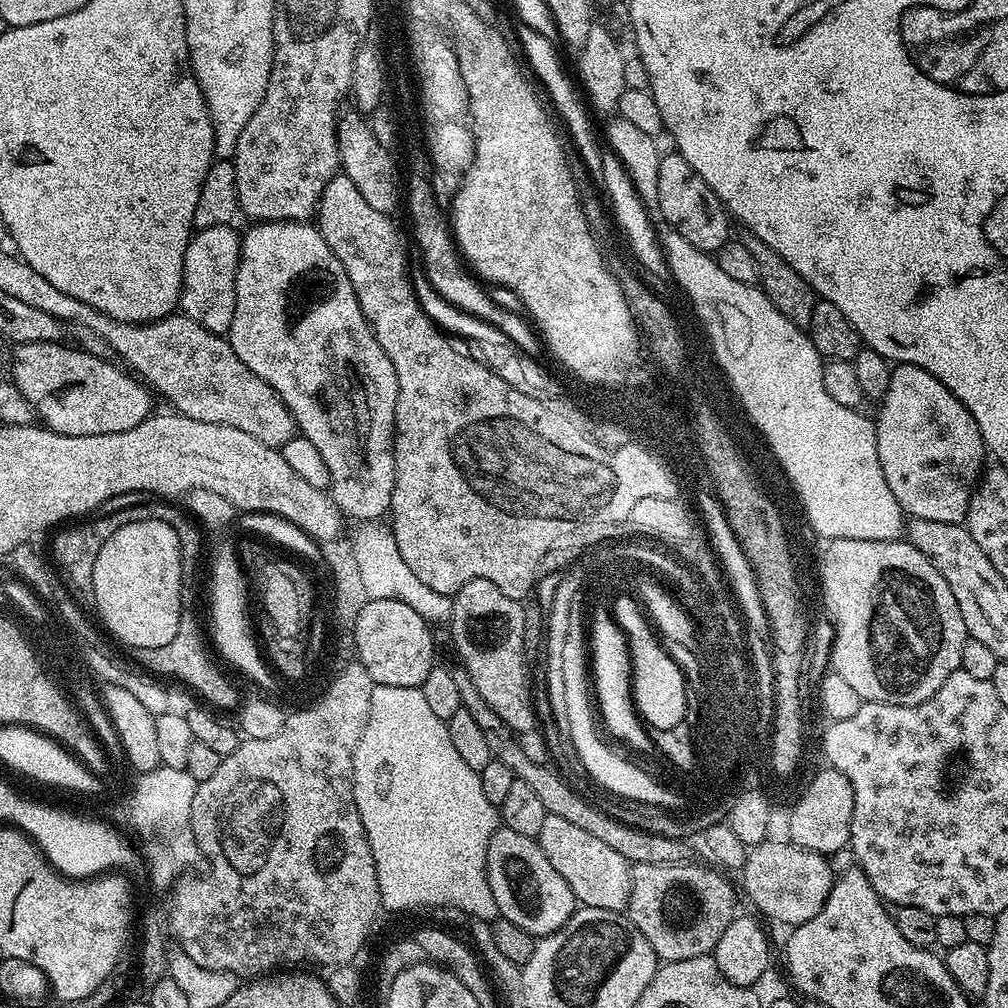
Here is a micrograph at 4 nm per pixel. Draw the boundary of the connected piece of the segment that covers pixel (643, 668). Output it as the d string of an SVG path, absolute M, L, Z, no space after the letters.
M626 602L620 603L620 618L617 621L622 626L628 628L628 650L632 660L632 685L634 686L634 697L638 698L641 707L644 708L645 715L650 717L651 724L667 726L678 714L687 710L687 692L685 676L681 668L673 660L671 654L662 643L661 637L654 631L649 617L637 607L627 605Z

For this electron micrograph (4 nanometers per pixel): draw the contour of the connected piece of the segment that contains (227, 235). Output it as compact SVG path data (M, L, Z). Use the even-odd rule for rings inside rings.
M232 224L222 226L210 226L193 231L192 241L186 246L186 258L184 259L184 281L180 291L179 311L189 316L198 326L202 326L208 332L227 333L228 328L234 322L234 302L236 301L236 275L238 274L238 262L240 261L240 237L239 231L235 232Z

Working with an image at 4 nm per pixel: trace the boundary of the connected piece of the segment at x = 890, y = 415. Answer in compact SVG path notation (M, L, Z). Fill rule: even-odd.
M896 364L893 367L890 374L890 390L884 395L878 408L880 408L880 417L875 417L874 420L876 437L878 438L878 458L882 462L882 472L886 474L886 482L890 486L890 490L894 490L894 498L898 498L901 508L909 517L918 520L964 524L968 514L968 503L982 475L982 469L985 467L984 456L986 457L984 439L978 430L978 422L974 422L970 410L966 410L966 406L962 402L958 402L958 398L954 398L954 394L950 394L950 390L946 390L946 386L942 386L938 377L913 364Z

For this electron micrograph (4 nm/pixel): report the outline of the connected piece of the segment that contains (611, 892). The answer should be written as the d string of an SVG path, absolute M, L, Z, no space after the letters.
M547 815L542 822L538 837L542 854L550 858L550 866L566 878L566 886L575 894L577 901L585 908L601 908L624 912L630 902L632 889L632 864L611 846L606 846L589 831L566 822L565 818Z

